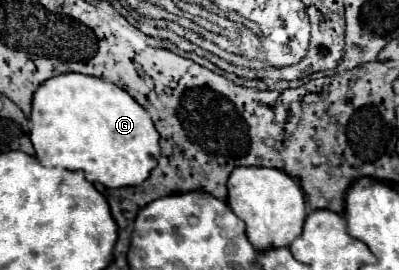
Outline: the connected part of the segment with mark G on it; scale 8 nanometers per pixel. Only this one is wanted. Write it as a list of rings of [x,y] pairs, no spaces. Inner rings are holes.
[[[66,74],[46,80],[32,100],[32,132],[30,140],[36,148],[36,158],[44,166],[58,166],[66,170],[84,172],[86,180],[104,184],[106,188],[124,188],[142,184],[150,172],[156,168],[160,158],[158,132],[148,116],[148,112],[122,88],[110,84],[102,78],[84,74]]]

